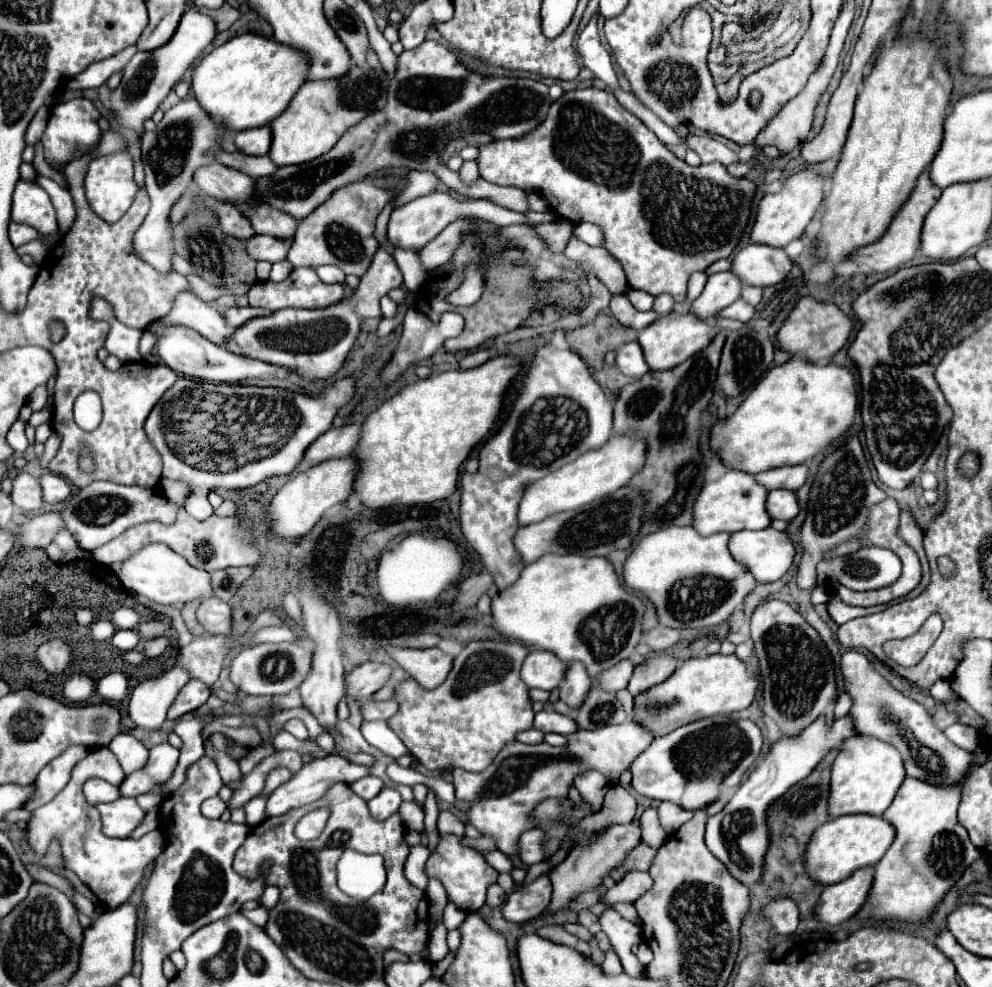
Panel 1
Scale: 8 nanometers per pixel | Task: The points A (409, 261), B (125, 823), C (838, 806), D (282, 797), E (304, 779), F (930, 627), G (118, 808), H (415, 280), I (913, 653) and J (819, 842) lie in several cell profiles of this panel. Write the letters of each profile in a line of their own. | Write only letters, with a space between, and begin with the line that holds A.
A H
B G
C
D E
F I
J

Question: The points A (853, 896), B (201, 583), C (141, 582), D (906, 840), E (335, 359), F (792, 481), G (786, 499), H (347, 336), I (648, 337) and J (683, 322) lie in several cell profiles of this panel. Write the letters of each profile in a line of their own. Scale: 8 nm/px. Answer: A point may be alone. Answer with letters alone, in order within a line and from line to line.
A
B C
D
E H
F
G
I J

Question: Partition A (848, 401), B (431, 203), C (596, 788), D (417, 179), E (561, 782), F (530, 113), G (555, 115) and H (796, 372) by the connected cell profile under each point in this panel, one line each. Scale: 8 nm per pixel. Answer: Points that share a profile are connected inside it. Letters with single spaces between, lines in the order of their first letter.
A H
B
C
D
E
F
G

